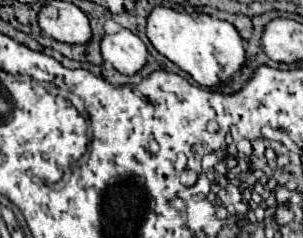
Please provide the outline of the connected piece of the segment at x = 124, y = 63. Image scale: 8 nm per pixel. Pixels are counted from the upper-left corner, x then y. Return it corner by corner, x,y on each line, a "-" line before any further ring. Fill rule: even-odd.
126,28
116,34
106,34
100,40
100,54
104,62
112,64
122,74
136,74
148,58
144,42

